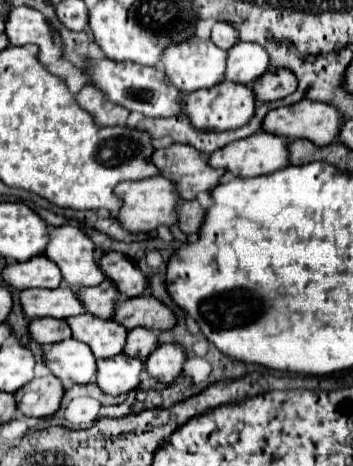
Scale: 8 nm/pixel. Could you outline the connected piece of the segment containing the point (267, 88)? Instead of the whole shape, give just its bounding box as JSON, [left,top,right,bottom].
[254,68,296,102]

